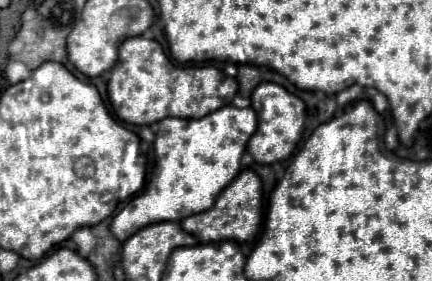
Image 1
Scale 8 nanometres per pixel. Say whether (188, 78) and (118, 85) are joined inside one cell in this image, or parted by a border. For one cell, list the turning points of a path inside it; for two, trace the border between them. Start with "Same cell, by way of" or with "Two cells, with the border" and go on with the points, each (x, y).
Same cell, by way of (177, 72), (147, 79), (126, 64), (115, 85)

